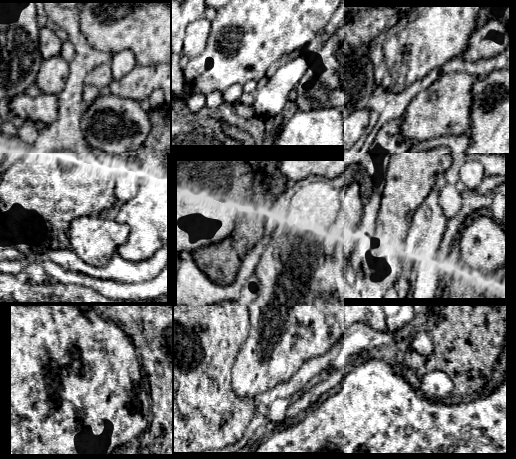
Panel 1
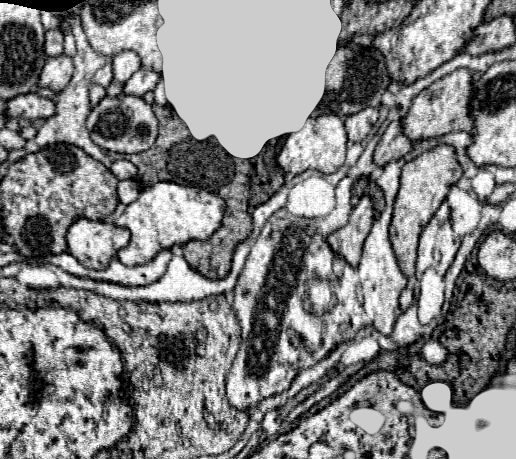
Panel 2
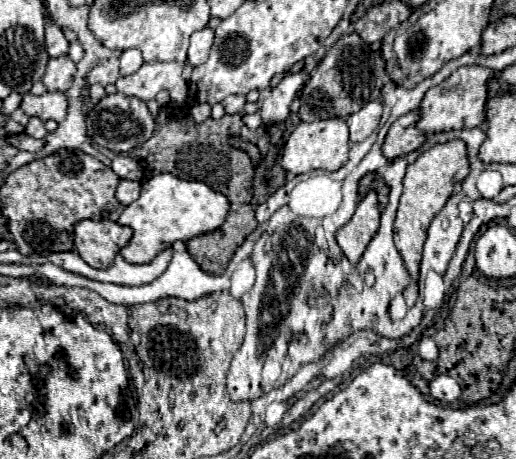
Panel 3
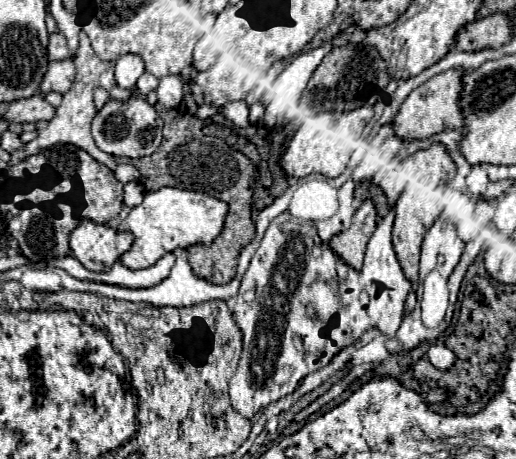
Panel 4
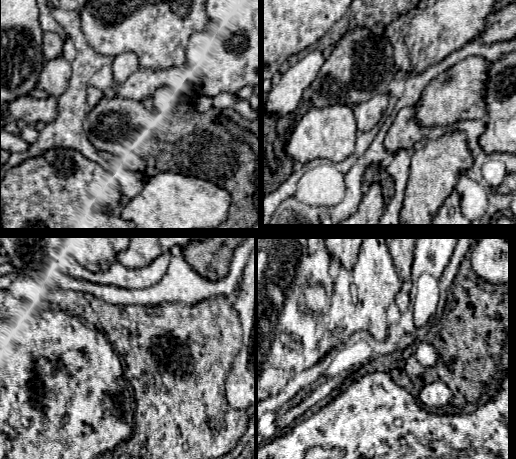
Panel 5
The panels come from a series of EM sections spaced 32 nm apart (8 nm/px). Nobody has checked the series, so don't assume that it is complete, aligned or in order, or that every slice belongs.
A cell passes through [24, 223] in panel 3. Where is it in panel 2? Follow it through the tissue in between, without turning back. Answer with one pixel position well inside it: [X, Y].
[42, 197]

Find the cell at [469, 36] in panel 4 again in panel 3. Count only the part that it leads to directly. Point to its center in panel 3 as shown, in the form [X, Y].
[506, 34]

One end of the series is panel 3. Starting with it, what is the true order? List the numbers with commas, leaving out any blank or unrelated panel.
3, 1, 5, 2, 4

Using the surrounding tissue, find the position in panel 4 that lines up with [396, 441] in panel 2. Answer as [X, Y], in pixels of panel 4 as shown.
[400, 444]

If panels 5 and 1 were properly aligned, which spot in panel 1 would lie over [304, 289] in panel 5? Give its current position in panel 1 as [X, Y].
[317, 294]

